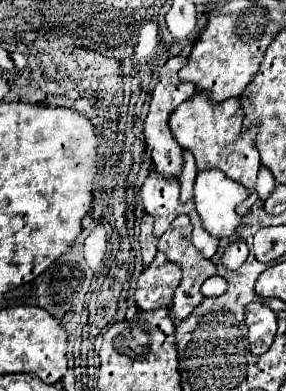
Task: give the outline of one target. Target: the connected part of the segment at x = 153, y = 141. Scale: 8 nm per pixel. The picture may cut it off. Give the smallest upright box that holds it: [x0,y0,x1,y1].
[145,55,195,177]

